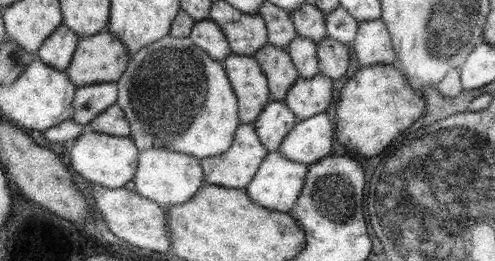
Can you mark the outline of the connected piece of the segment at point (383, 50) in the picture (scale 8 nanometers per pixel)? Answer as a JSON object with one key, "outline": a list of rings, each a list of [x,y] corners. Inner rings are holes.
{"outline":[[[381,18],[359,22],[352,46],[361,66],[395,64],[396,53],[391,35]]]}

